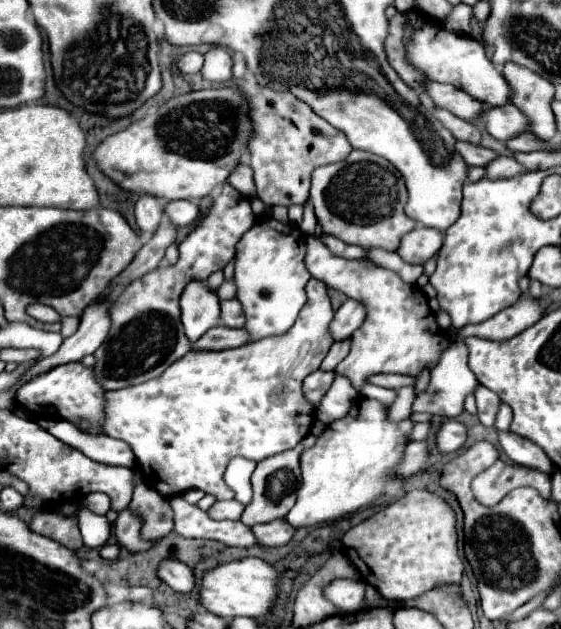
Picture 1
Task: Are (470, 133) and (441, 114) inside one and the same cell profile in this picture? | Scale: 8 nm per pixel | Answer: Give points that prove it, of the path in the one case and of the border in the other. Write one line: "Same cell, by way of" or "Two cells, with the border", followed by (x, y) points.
Same cell, by way of (456, 124)

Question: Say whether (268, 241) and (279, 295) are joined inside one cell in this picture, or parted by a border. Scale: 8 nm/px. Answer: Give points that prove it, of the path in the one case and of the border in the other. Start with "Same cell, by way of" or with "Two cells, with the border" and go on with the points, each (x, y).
Same cell, by way of (268, 273)

